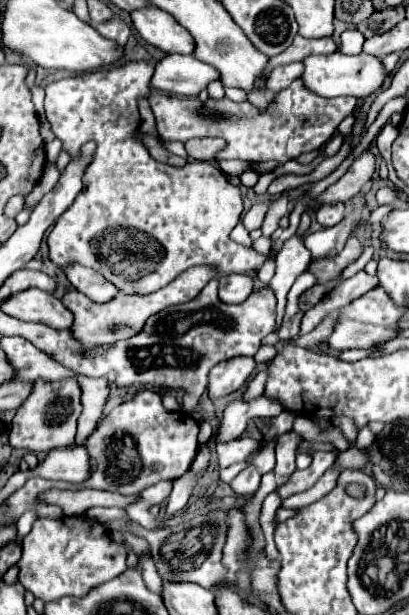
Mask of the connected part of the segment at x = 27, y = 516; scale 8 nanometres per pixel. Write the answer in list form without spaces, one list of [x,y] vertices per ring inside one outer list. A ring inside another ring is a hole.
[[[27,511],[27,513],[24,513],[16,523],[17,536],[24,537],[27,535],[31,531],[32,525],[36,519],[37,515],[35,511]]]

